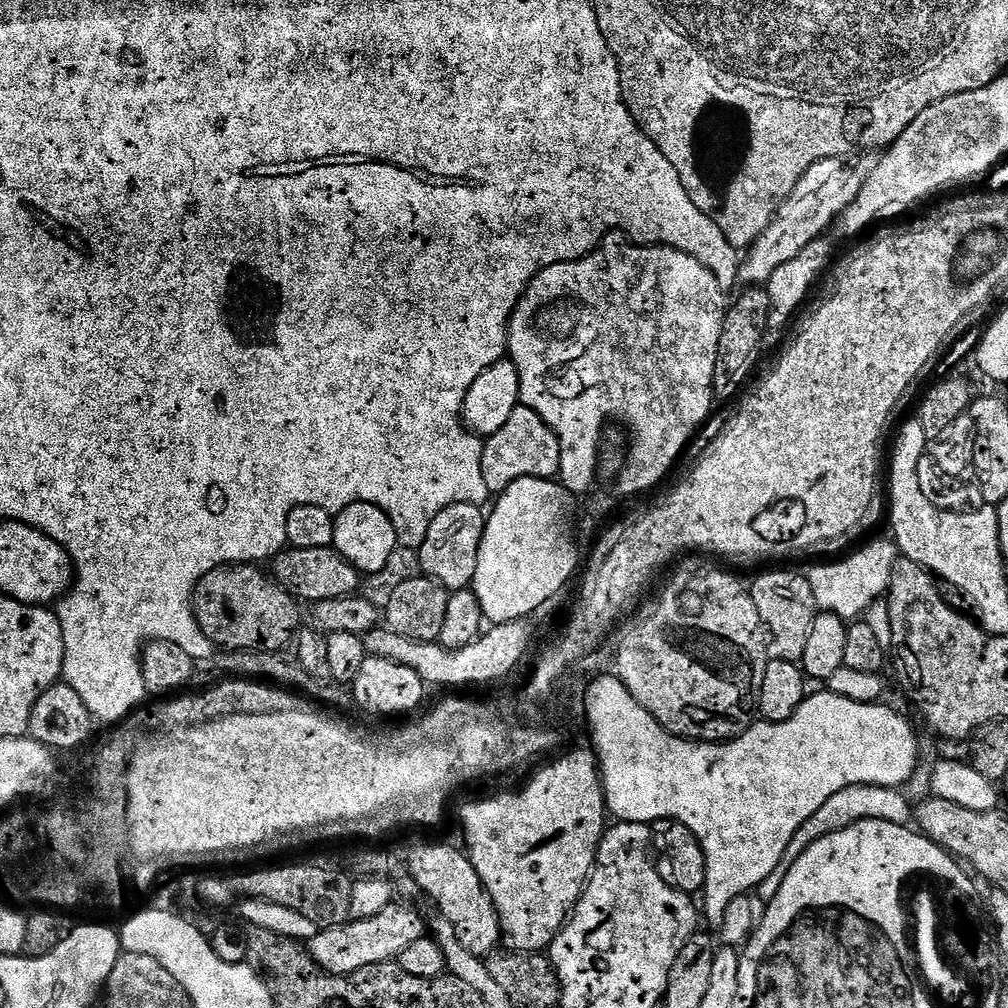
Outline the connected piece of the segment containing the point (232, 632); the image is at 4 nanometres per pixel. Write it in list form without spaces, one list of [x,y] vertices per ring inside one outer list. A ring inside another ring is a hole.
[[[255,563],[219,564],[198,582],[192,595],[192,609],[198,626],[217,649],[279,652],[287,649],[288,643],[293,643],[301,627],[301,605],[265,569],[264,573],[260,568],[263,567]]]

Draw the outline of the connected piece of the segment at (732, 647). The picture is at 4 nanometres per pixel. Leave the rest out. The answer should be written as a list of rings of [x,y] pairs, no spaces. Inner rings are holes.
[[[688,568],[677,580],[672,580],[660,592],[657,600],[649,602],[645,608],[637,607],[631,613],[632,621],[619,629],[620,637],[616,640],[616,668],[615,675],[630,690],[630,694],[642,707],[655,718],[662,727],[674,736],[683,736],[685,740],[697,742],[723,742],[733,739],[740,733],[751,728],[754,717],[758,712],[758,701],[760,699],[760,687],[762,686],[762,674],[766,674],[766,666],[770,659],[768,655],[768,634],[764,631],[764,623],[758,614],[758,606],[754,606],[751,591],[744,588],[728,572],[720,568],[704,568],[701,572],[695,572]]]

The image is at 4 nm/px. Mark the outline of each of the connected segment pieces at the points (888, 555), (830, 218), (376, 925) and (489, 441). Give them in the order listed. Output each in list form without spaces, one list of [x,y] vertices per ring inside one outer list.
[[[891,539],[872,540],[865,548],[854,551],[849,551],[843,558],[833,559],[833,564],[820,564],[806,572],[810,590],[814,590],[817,609],[820,612],[833,612],[846,622],[863,617],[868,607],[887,593],[890,574],[898,559],[898,549]]]
[[[841,158],[838,160],[820,160],[814,166],[810,166],[810,170],[806,170],[806,174],[802,174],[802,178],[798,183],[794,186],[794,190],[790,194],[790,198],[786,198],[786,202],[782,202],[782,206],[776,212],[776,216],[774,219],[770,221],[770,223],[766,226],[766,230],[761,234],[761,236],[756,239],[751,248],[747,249],[746,255],[740,261],[740,277],[739,283],[744,286],[764,286],[768,283],[768,279],[771,274],[773,274],[774,270],[778,269],[778,266],[785,265],[786,262],[790,261],[790,259],[795,258],[802,252],[802,250],[806,249],[810,243],[814,242],[816,239],[823,237],[825,235],[828,227],[833,227],[834,221],[843,213],[849,206],[850,202],[854,202],[854,198],[858,198],[858,190],[862,190],[862,186],[864,185],[864,179],[868,176],[869,169],[867,167],[863,168],[860,164],[852,164],[856,162],[849,162],[847,159]]]
[[[393,902],[378,914],[361,920],[349,919],[347,924],[336,924],[332,928],[322,928],[316,937],[307,941],[308,953],[314,958],[316,965],[323,972],[335,976],[345,976],[362,966],[387,964],[395,961],[410,946],[410,942],[418,942],[425,935],[426,920],[412,908]]]
[[[517,404],[514,414],[506,421],[506,426],[484,440],[482,450],[482,478],[486,478],[489,493],[499,494],[522,478],[551,480],[560,474],[560,451],[558,438],[546,422],[525,404]]]

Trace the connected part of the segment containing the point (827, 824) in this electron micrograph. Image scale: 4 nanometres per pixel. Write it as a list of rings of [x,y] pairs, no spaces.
[[[859,784],[858,786],[846,786],[846,790],[838,790],[838,794],[826,798],[826,803],[815,814],[810,814],[810,818],[806,818],[802,826],[798,826],[798,831],[794,834],[794,838],[790,838],[790,846],[786,846],[786,854],[782,854],[778,866],[774,866],[774,871],[767,878],[762,878],[758,889],[761,901],[770,901],[774,898],[774,894],[778,894],[782,882],[786,879],[786,874],[790,874],[790,866],[794,866],[794,862],[798,862],[798,858],[802,858],[802,854],[806,854],[806,850],[810,850],[814,842],[818,842],[818,838],[826,838],[826,834],[846,830],[846,826],[854,826],[854,822],[863,820],[881,820],[907,825],[913,819],[914,808],[911,803],[908,805],[908,800],[902,793],[900,788]]]

